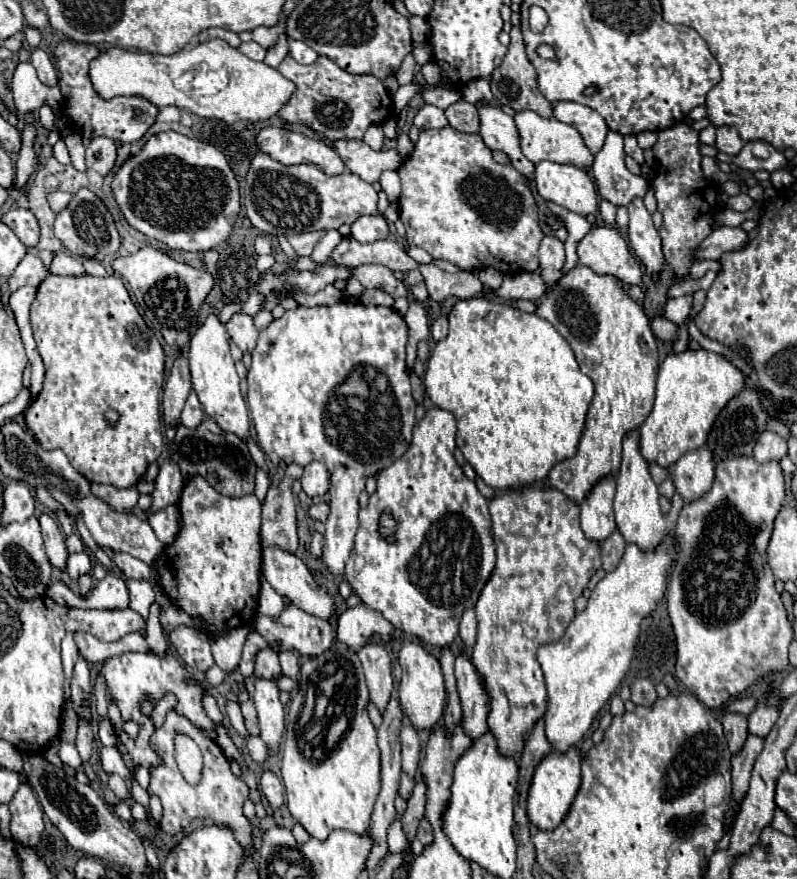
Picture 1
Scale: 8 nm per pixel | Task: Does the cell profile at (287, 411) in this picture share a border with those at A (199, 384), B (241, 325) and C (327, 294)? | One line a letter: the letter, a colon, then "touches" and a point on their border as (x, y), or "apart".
A: touches (250, 415)
B: touches (256, 343)
C: touches (322, 304)

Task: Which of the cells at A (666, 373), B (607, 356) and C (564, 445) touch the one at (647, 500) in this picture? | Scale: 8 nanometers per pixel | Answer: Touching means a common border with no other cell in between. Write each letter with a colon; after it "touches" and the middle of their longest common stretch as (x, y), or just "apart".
A: touches (639, 447)
B: touches (622, 448)
C: apart

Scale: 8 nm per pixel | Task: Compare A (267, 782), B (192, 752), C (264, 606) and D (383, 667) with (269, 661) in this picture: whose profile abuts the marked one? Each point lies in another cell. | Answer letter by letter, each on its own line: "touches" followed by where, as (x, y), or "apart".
A: apart
B: apart
C: apart
D: apart

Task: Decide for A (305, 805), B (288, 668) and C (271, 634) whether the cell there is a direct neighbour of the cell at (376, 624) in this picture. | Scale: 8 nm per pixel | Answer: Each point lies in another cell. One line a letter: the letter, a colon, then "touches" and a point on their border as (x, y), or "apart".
A: touches (349, 648)
B: apart
C: touches (334, 629)

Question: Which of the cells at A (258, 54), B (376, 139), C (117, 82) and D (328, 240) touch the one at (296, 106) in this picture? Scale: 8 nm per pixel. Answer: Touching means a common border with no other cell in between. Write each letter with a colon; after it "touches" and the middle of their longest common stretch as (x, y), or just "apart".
A: apart
B: touches (369, 127)
C: touches (291, 93)
D: apart

